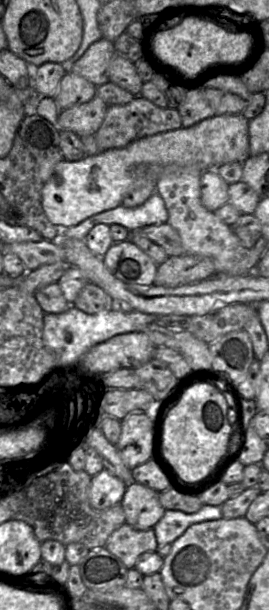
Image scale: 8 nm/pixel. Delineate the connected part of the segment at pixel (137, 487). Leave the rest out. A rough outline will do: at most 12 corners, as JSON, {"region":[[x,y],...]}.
{"region":[[130,482],[120,503],[126,523],[153,528],[165,513],[159,492]]}

